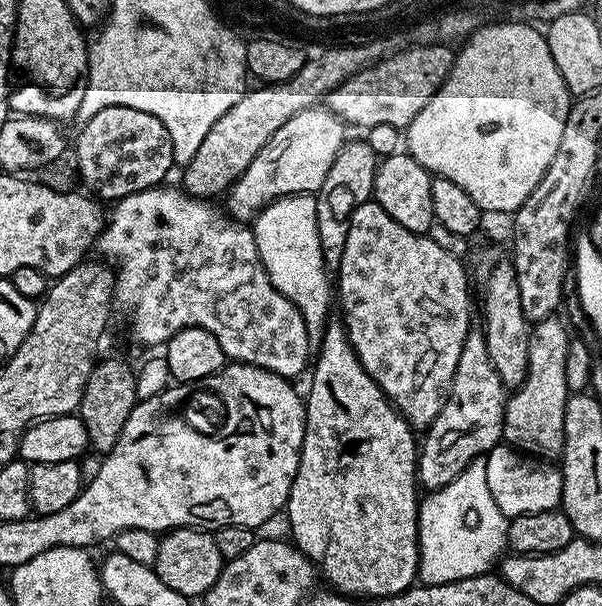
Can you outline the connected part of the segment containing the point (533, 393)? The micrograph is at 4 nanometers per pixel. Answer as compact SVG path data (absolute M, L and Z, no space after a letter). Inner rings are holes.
M555 315L543 321L533 322L528 339L528 375L519 389L507 396L504 423L502 424L502 441L511 449L527 454L535 459L561 458L564 447L564 407L570 396L570 388L564 379L564 366L568 363L568 343L572 333L566 330L561 316Z

